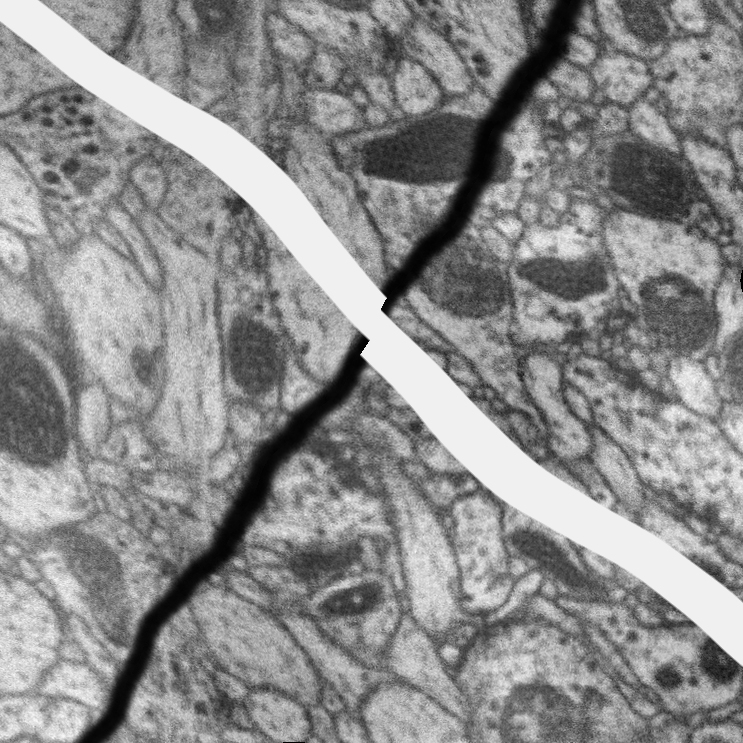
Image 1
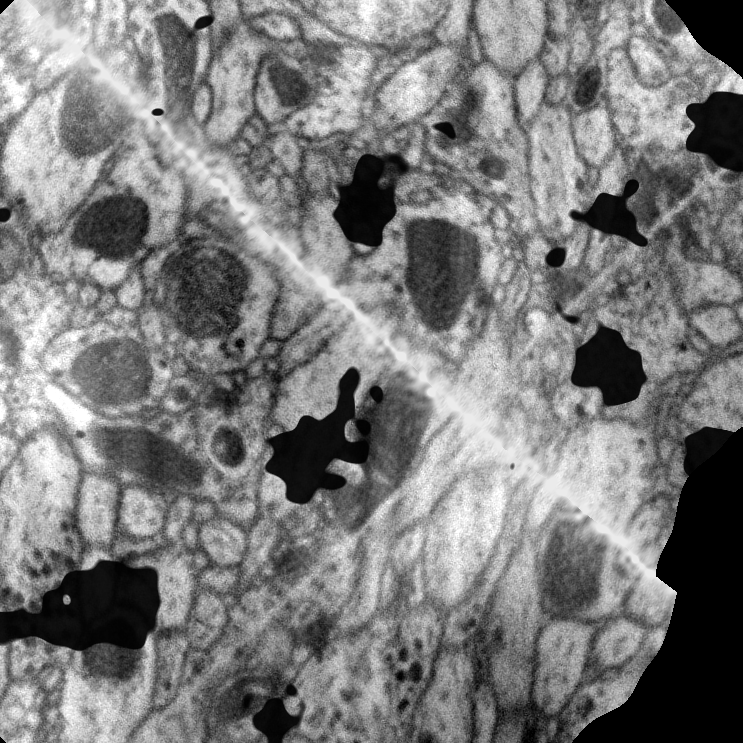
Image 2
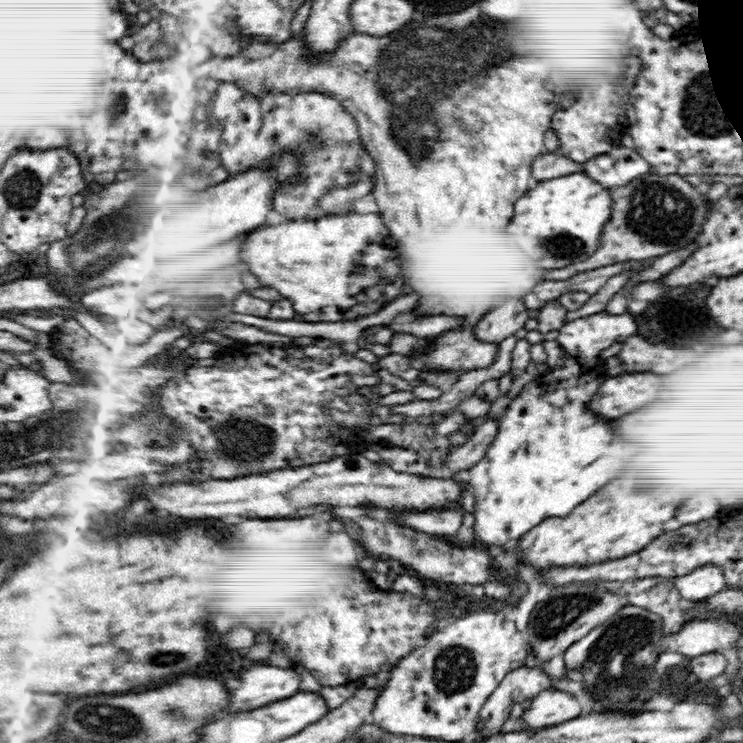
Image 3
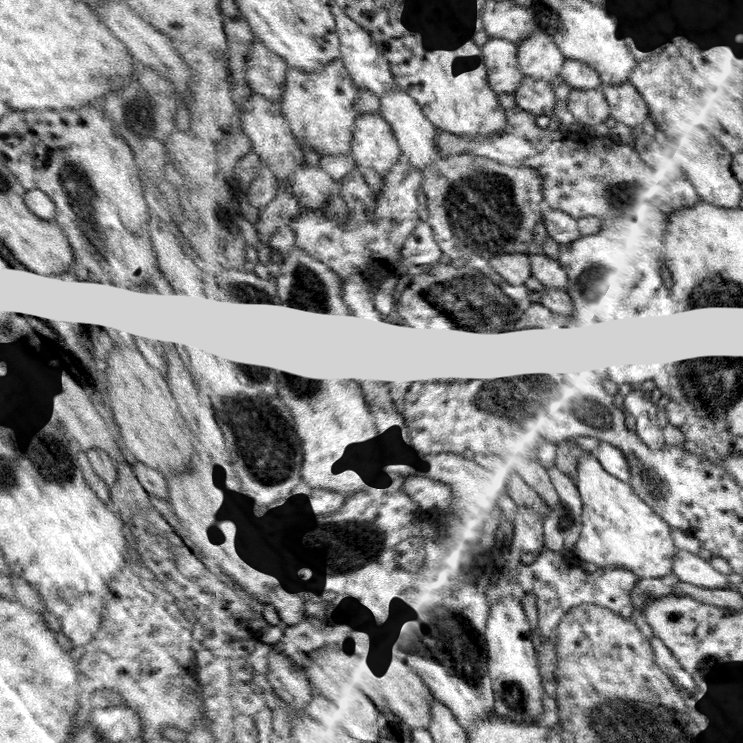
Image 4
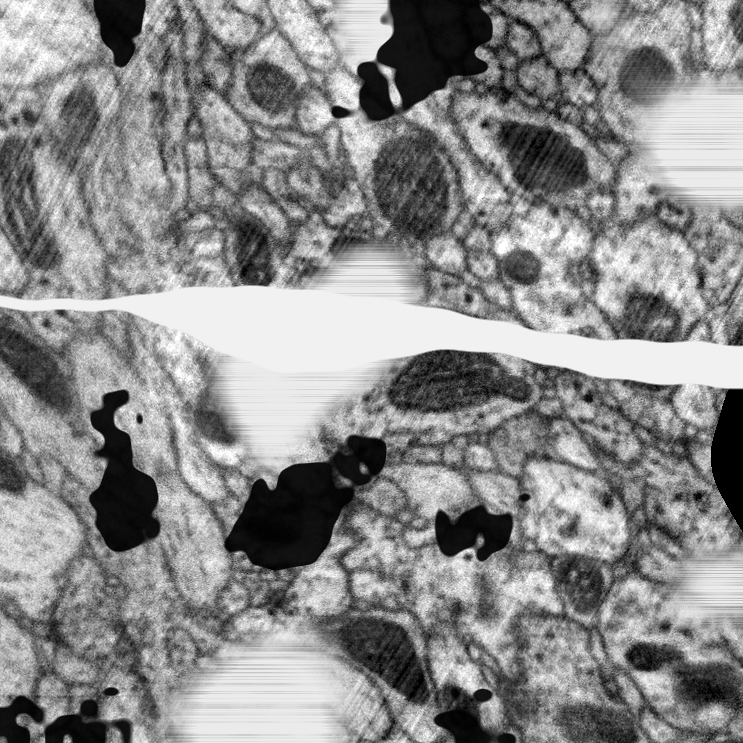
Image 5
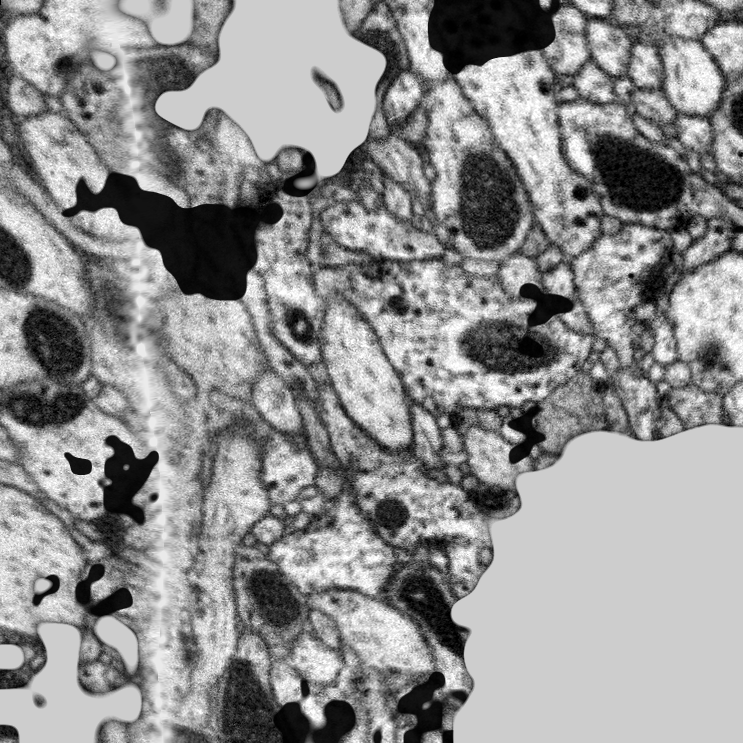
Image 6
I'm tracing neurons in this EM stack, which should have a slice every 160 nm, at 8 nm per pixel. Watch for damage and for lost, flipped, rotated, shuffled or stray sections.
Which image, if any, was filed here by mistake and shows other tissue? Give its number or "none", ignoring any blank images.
3

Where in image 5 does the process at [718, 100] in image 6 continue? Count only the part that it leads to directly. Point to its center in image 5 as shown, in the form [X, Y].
[566, 42]

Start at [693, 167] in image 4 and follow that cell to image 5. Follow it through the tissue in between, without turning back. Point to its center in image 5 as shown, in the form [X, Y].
[641, 188]

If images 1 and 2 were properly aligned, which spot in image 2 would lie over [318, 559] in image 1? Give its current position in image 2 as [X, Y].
[458, 200]

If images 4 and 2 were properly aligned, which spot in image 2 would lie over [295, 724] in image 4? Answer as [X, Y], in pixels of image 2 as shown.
[615, 176]

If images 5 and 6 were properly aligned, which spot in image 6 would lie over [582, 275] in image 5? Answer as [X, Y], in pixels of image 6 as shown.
[656, 284]

